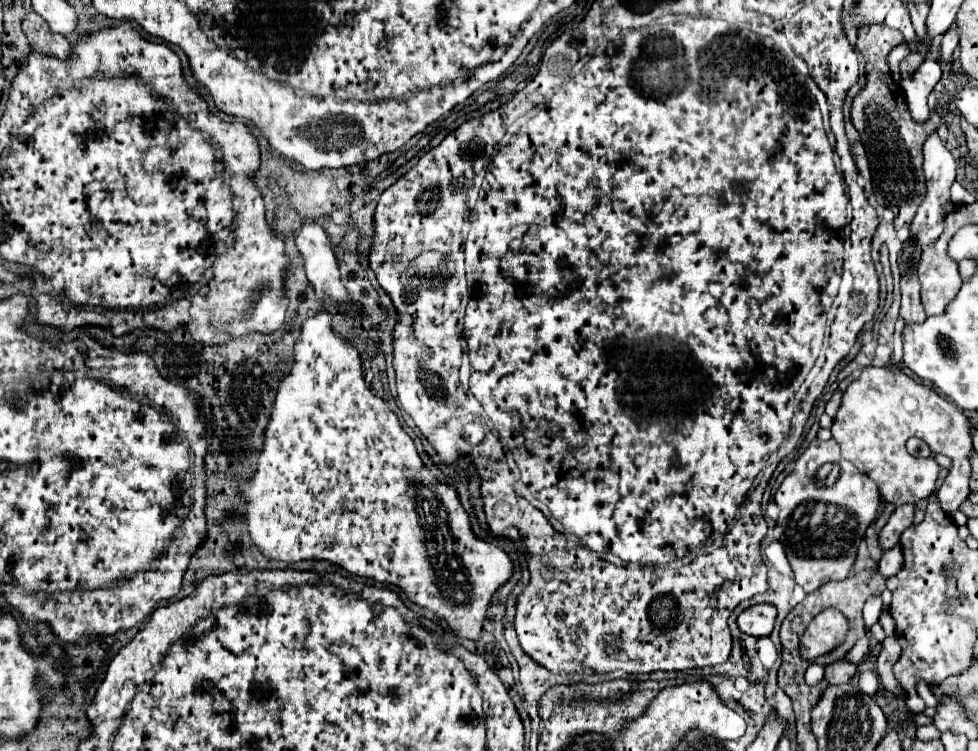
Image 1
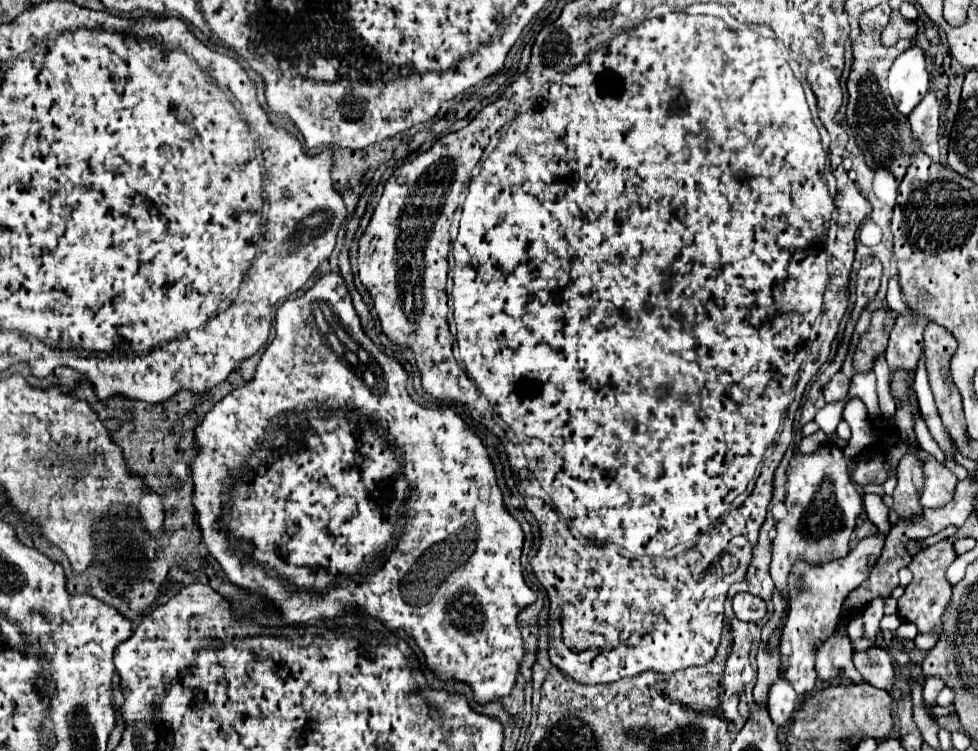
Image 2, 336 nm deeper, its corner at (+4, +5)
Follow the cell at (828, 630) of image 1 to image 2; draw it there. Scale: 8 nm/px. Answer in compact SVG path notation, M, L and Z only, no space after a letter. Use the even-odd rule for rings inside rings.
M873 534L863 540L845 556L839 560L831 560L825 564L811 564L811 562L795 562L789 574L789 618L787 626L783 630L783 644L781 644L781 666L785 668L785 674L789 682L793 684L795 692L799 696L811 692L815 688L817 672L815 672L815 652L817 648L835 632L839 624L839 614L843 610L843 602L847 600L847 594L851 590L857 590L859 584L863 584L869 578L869 568L875 566L879 560L879 554L883 550L885 536ZM803 580L805 590L797 590L795 582Z

